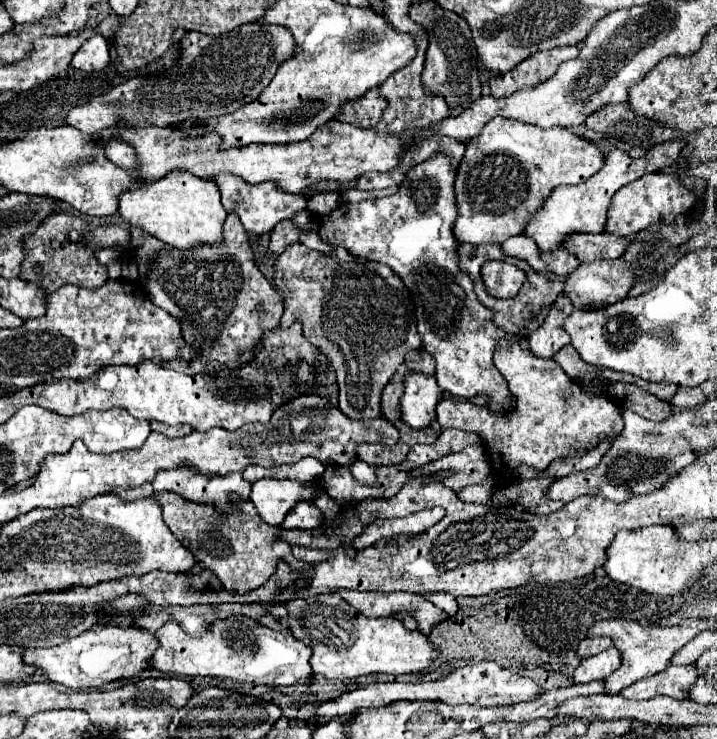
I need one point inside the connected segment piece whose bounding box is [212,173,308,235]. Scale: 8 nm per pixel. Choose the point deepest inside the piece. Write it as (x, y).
(261, 207)

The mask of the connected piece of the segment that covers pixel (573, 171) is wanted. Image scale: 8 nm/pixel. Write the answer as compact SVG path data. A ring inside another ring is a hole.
M494 117L476 141L466 145L466 153L460 161L456 173L456 205L458 219L454 225L454 235L464 243L500 243L512 235L522 235L528 221L540 211L548 195L564 183L584 183L604 165L604 153L588 139L572 133L570 129L540 129L524 125L520 121L510 121L504 117Z

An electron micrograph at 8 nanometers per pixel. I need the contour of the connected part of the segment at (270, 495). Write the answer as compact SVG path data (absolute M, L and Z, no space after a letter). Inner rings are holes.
M260 479L252 485L250 501L256 505L260 517L268 525L282 525L286 513L298 503L312 499L314 491L310 483L290 479Z

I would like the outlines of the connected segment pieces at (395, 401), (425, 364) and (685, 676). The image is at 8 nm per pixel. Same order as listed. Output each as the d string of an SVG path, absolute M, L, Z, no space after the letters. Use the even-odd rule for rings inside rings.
M396 373L388 385L382 391L382 401L380 401L380 409L382 415L394 423L400 419L400 397L404 393L404 373Z
M416 349L416 351L408 351L406 353L406 359L404 359L406 363L406 369L410 369L410 371L414 371L414 373L424 373L424 375L430 375L430 373L434 373L434 357L428 353L428 351L424 351L424 349Z
M694 665L686 667L668 667L666 671L660 671L652 677L640 679L632 683L630 687L622 689L620 695L626 699L652 699L656 695L668 695L672 699L688 699L690 689L694 687L698 677L698 669Z

